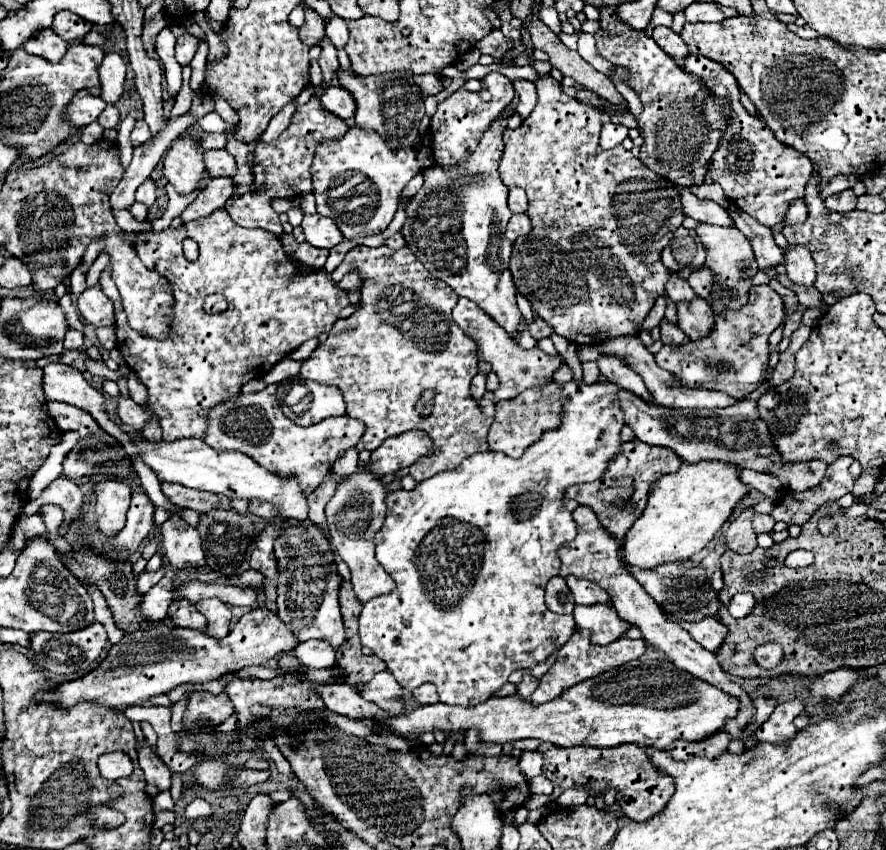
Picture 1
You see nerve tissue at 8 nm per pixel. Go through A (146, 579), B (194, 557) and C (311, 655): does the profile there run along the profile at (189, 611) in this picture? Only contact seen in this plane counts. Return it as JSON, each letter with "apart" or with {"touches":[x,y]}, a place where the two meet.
{"A":"apart","B":"apart","C":"apart"}

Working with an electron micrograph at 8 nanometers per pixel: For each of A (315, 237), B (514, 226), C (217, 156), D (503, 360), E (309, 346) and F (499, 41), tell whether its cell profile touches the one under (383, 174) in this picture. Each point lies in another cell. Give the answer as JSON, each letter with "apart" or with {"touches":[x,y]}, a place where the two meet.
{"A":{"touches":[333,221]},"B":"apart","C":"apart","D":"apart","E":"apart","F":"apart"}

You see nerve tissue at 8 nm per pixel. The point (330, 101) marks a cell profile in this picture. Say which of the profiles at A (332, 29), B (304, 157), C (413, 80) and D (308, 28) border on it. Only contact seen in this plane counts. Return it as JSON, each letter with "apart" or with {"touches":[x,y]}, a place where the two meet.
{"A":"apart","B":{"touches":[330,111]},"C":{"touches":[351,97]},"D":"apart"}

